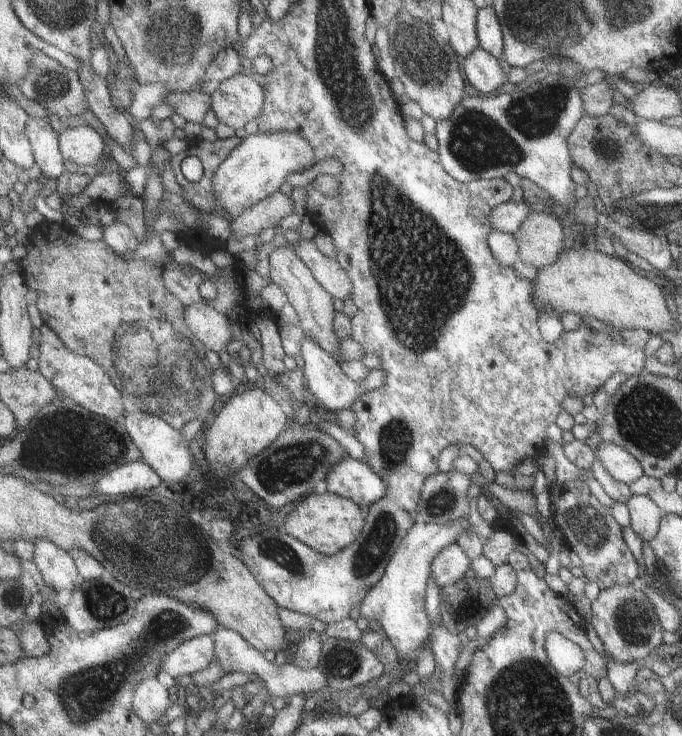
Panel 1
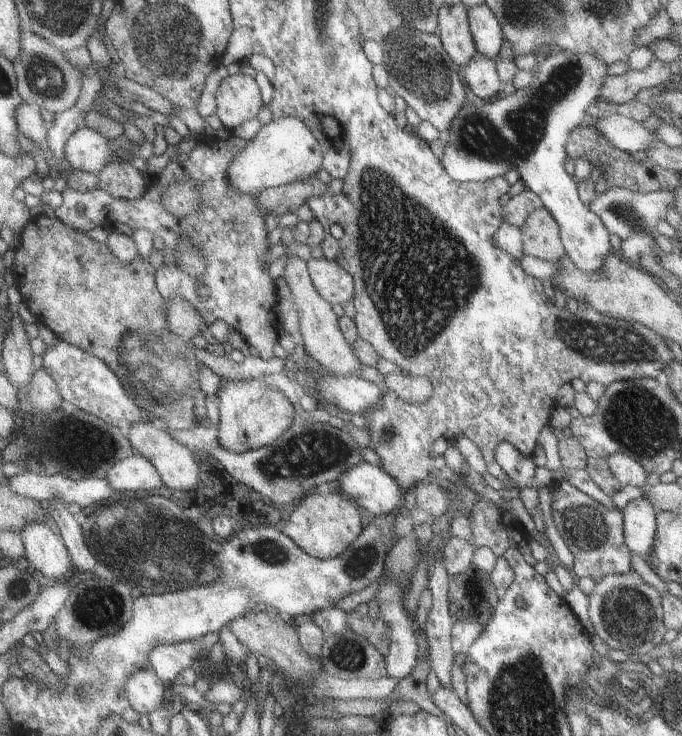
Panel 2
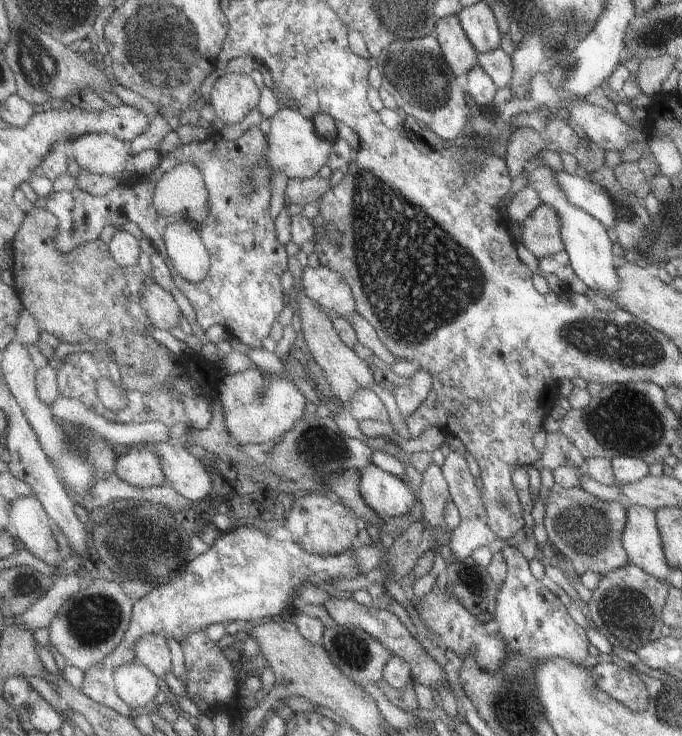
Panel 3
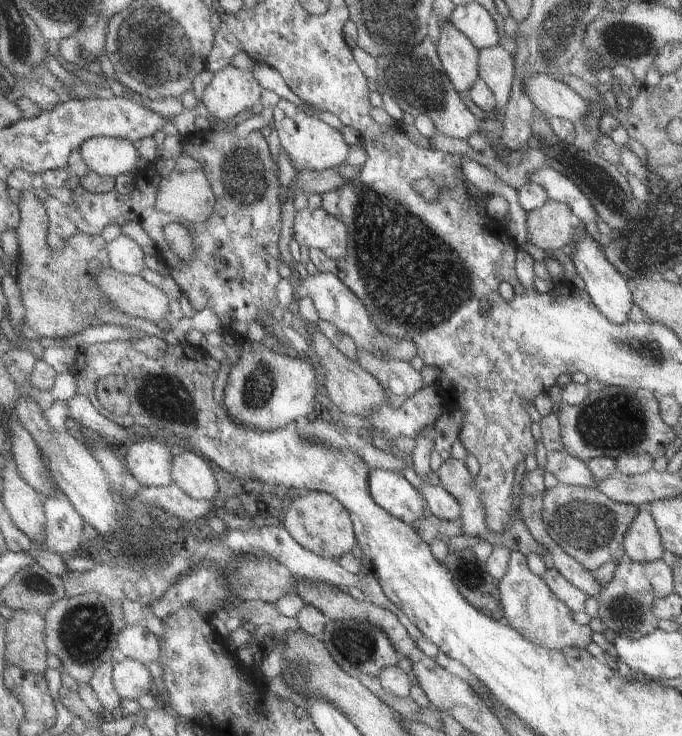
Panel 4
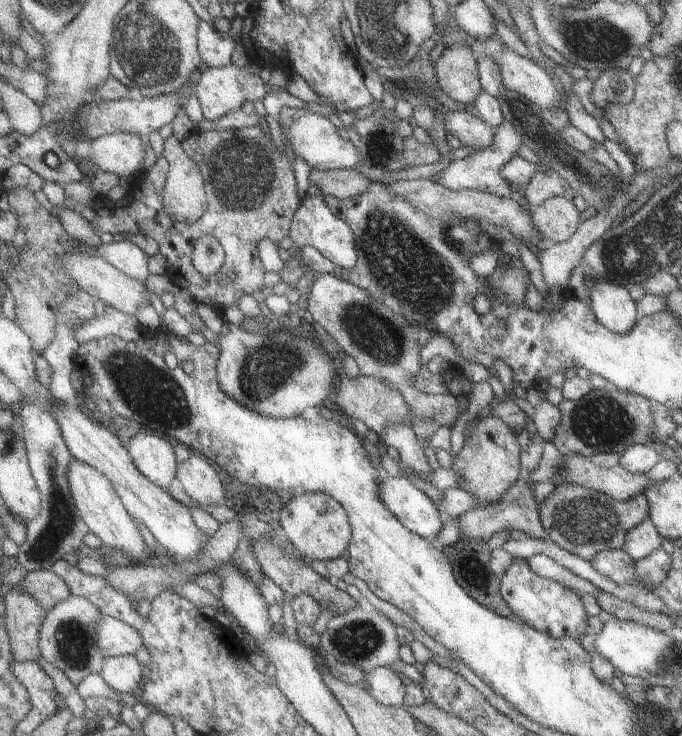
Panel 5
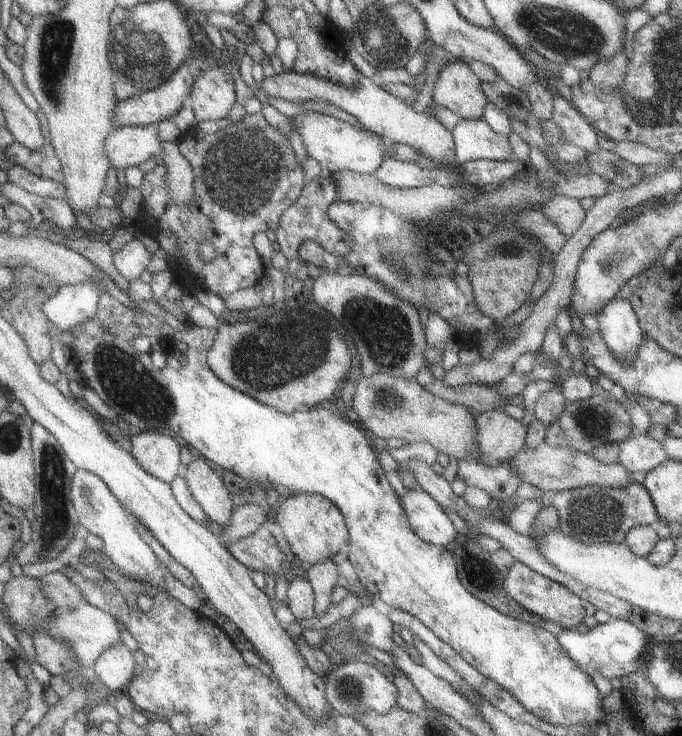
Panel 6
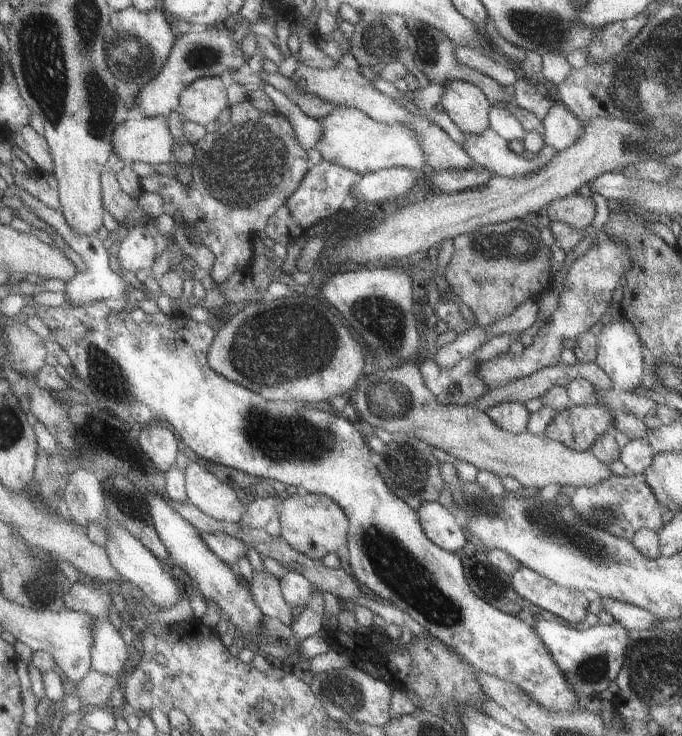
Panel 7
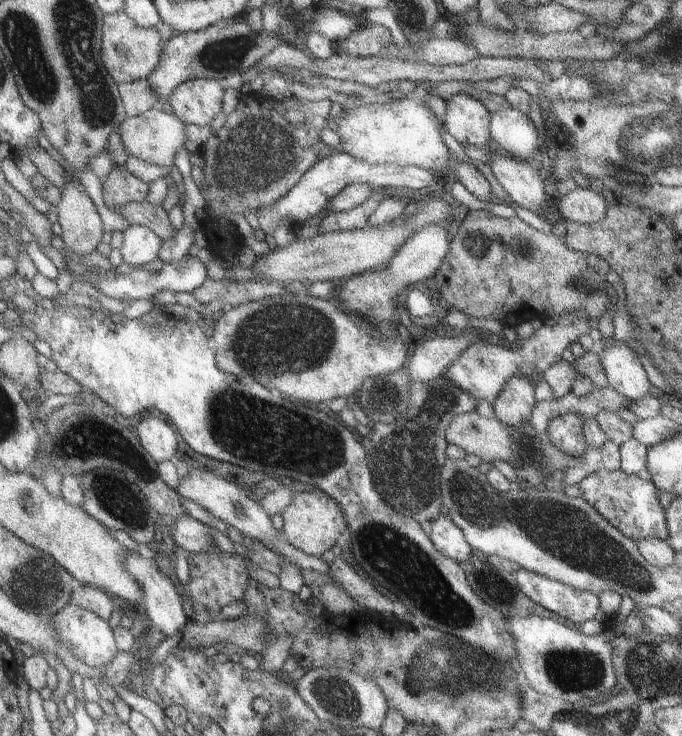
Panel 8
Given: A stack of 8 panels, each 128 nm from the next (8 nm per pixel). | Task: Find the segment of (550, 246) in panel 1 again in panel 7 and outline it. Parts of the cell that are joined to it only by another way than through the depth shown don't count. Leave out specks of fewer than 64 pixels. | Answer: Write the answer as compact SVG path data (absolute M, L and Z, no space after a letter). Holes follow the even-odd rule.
M577 191L549 202L542 209L542 216L547 221L559 221L572 228L588 227L595 214L595 203L591 197L585 198Z

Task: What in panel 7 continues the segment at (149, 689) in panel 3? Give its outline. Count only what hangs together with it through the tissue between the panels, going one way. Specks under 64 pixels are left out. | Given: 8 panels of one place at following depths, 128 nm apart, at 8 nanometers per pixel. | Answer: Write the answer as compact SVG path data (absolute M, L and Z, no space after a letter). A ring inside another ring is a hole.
M95 618L91 632L95 636L91 650L92 669L109 676L121 676L129 660L129 648L119 630L106 618Z

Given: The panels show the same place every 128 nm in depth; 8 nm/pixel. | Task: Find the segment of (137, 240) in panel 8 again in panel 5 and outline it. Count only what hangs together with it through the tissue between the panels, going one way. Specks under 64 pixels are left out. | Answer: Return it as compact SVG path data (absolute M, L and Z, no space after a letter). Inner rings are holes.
M126 237L101 244L95 254L108 260L115 268L121 269L134 279L145 282L150 275L147 268L150 256Z

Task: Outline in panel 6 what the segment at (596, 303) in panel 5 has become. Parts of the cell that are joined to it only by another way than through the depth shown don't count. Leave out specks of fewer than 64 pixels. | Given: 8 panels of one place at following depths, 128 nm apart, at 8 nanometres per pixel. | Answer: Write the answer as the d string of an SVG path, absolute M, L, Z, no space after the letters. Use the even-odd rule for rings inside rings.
M613 297L605 303L596 316L598 322L598 333L605 346L614 354L614 360L626 361L634 355L638 344L642 340L642 330L632 306L627 299Z

